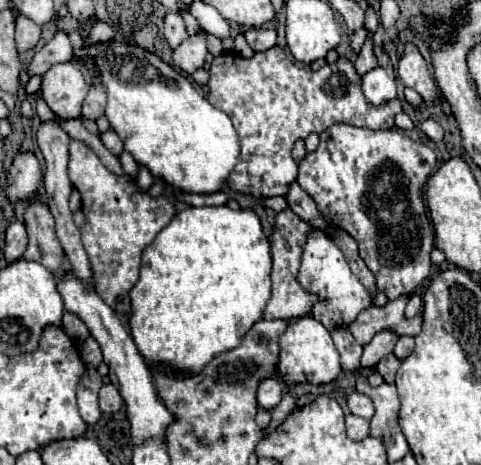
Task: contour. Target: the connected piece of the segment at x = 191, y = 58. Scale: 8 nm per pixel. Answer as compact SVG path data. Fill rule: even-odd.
M199 30L197 34L189 36L181 46L173 50L173 62L187 74L193 74L205 64L207 56L207 32Z

